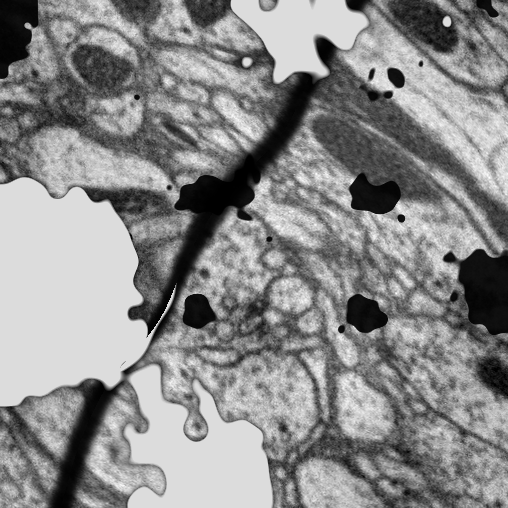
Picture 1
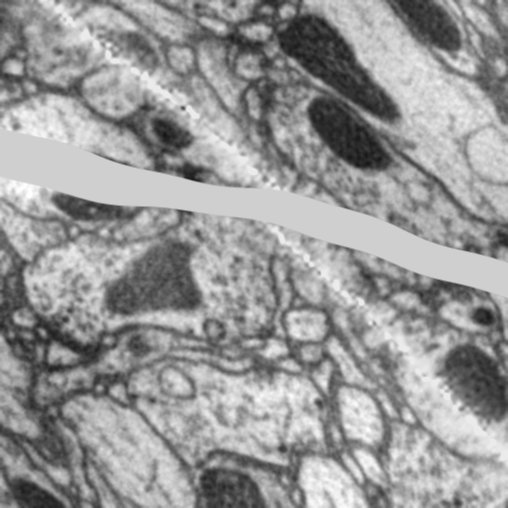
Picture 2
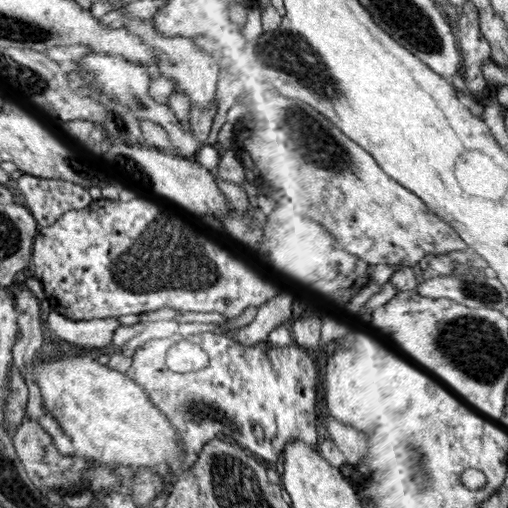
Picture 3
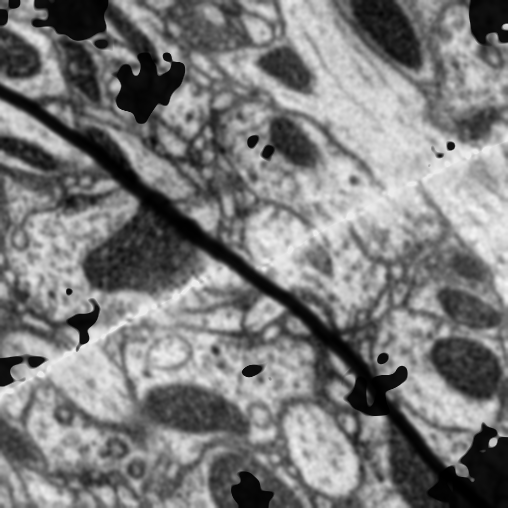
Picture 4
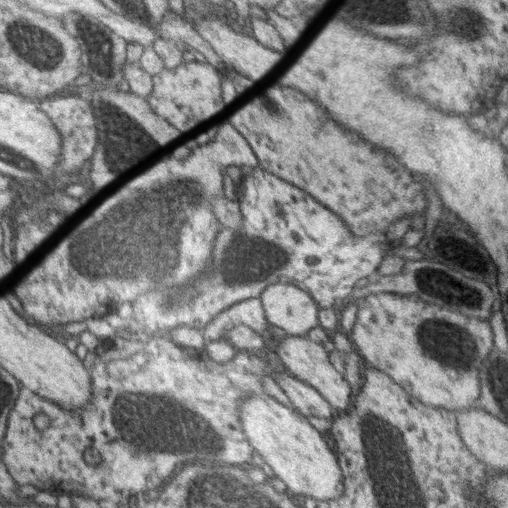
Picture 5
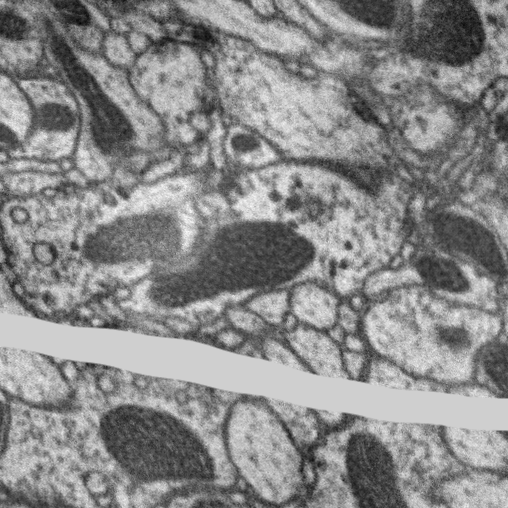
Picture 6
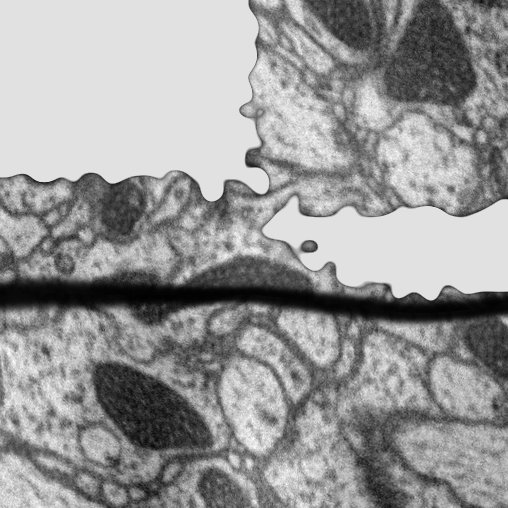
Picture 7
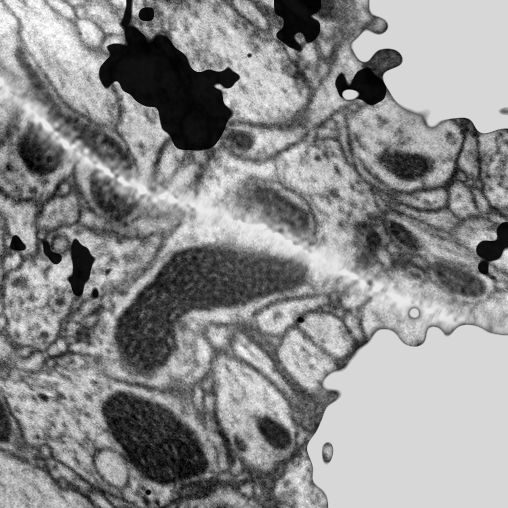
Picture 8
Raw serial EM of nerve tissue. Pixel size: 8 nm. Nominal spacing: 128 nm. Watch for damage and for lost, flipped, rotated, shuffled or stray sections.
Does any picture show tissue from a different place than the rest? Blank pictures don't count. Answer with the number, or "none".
none

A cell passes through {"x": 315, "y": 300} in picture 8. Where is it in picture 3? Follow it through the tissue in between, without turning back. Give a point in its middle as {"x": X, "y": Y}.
{"x": 268, "y": 317}

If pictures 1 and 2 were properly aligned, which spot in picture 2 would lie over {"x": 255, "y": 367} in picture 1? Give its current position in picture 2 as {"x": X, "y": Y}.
{"x": 272, "y": 383}

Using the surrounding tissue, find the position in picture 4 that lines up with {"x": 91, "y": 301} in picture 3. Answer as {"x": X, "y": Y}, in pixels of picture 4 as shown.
{"x": 78, "y": 302}

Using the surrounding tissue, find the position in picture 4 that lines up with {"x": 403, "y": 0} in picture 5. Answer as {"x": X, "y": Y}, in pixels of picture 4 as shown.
{"x": 394, "y": 35}

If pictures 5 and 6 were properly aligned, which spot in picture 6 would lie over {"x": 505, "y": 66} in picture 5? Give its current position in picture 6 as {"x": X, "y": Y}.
{"x": 500, "y": 76}

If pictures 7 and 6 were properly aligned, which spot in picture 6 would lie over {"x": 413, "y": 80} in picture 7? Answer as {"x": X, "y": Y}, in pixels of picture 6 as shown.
{"x": 418, "y": 45}

